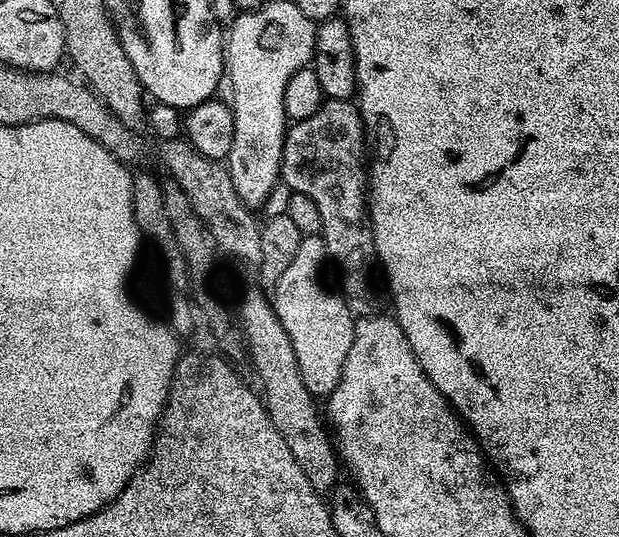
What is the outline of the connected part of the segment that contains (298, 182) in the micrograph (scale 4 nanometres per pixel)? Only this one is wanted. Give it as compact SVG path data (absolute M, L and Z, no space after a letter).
M325 99L310 118L297 120L284 133L284 149L280 163L280 180L292 192L314 198L318 215L322 217L320 235L324 237L324 251L340 267L344 275L344 300L353 317L377 315L376 296L364 283L368 271L374 268L376 247L372 221L368 219L366 168L356 156L366 152L364 123L359 107L352 100Z

